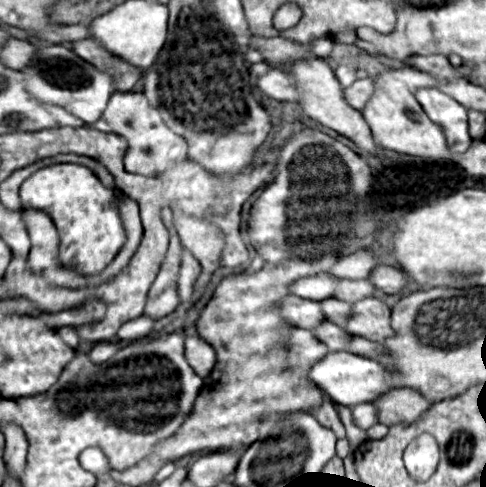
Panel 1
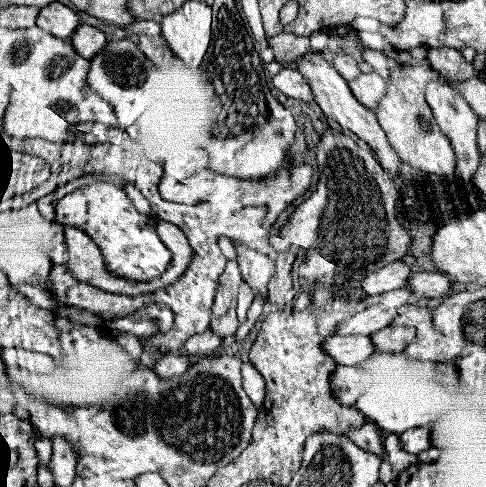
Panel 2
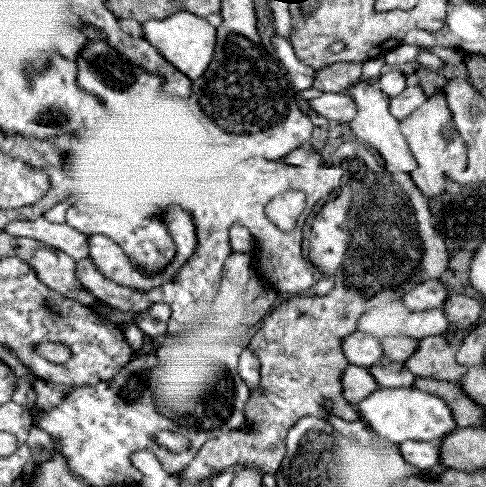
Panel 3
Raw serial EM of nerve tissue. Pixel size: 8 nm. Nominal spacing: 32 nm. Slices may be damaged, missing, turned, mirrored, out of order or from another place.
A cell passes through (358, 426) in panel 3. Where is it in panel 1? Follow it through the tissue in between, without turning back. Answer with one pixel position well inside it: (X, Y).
(328, 416)

